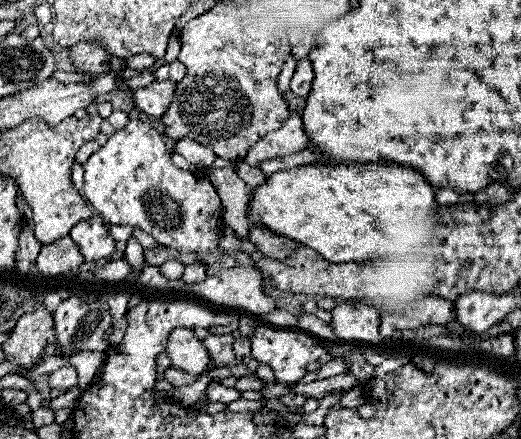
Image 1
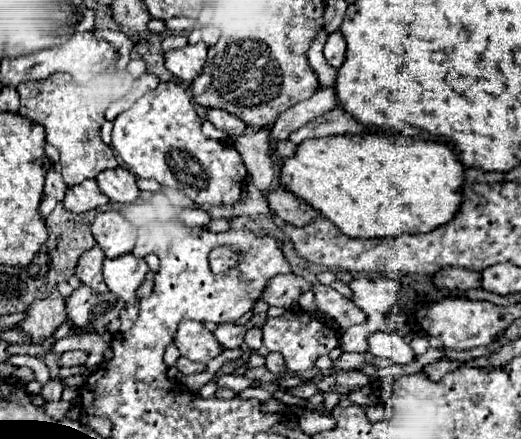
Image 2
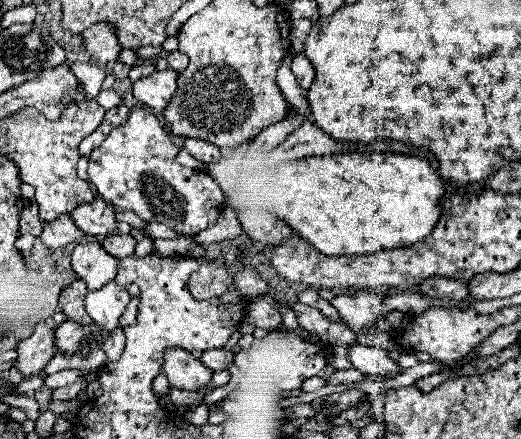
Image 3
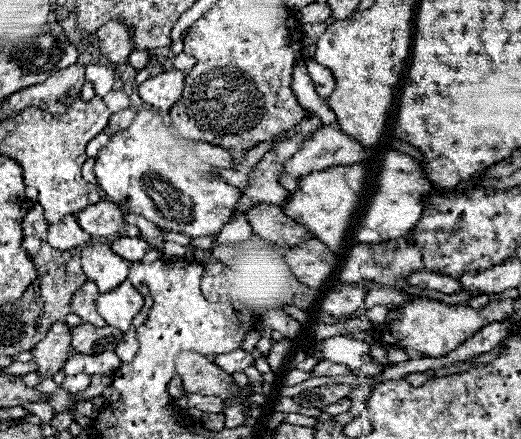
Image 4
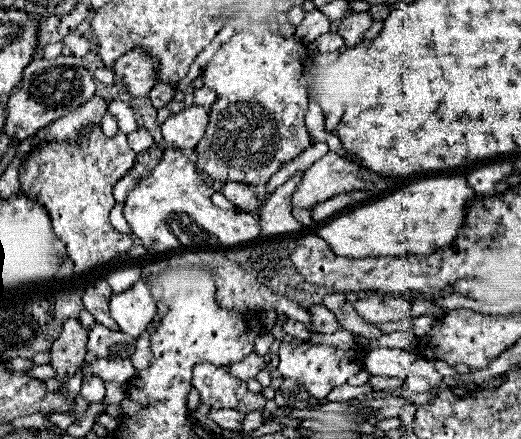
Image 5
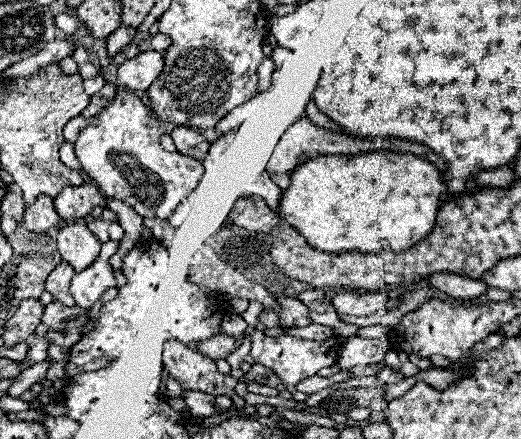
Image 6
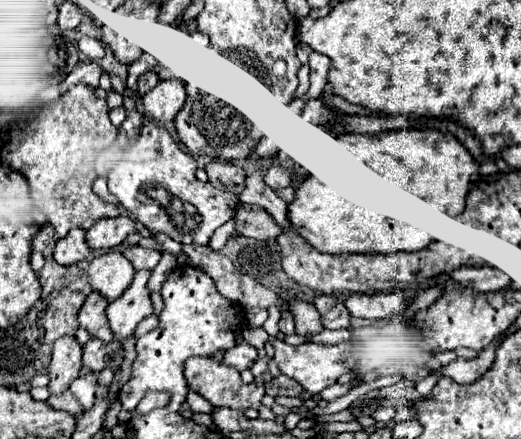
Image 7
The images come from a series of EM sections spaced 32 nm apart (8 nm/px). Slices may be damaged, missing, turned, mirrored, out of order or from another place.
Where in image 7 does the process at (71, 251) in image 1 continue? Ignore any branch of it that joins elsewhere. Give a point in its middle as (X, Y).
(74, 249)

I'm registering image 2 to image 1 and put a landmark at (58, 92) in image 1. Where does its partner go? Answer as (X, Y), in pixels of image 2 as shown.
(91, 49)

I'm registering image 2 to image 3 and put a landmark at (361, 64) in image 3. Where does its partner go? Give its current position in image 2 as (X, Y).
(393, 48)

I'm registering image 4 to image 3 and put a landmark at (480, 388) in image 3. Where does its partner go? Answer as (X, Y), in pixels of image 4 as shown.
(472, 386)

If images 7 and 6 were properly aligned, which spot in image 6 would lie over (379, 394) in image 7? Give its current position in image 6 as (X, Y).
(354, 392)

